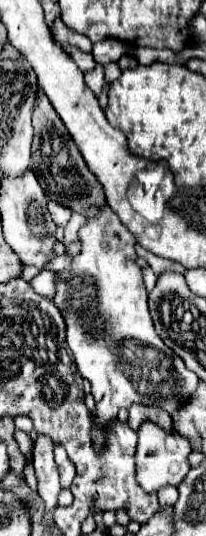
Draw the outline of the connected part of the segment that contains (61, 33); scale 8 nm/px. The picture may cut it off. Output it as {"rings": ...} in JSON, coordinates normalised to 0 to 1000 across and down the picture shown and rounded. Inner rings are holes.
{"rings":[[[267,34],[248,56],[257,56],[267,75],[277,75],[296,86],[364,86],[364,90],[383,90],[383,93],[403,93],[403,97],[442,97],[442,90],[451,90],[451,82],[442,82],[413,67],[374,63],[364,56],[335,56],[335,52],[316,49],[316,41],[296,41],[296,34]]]}

